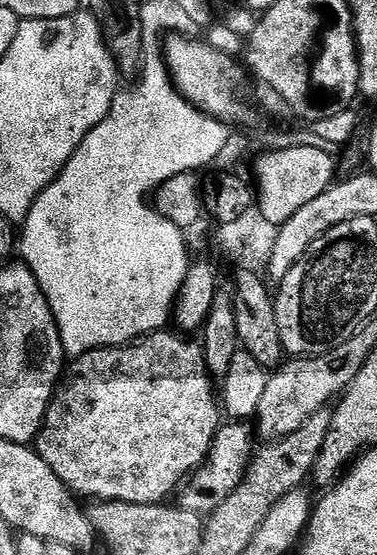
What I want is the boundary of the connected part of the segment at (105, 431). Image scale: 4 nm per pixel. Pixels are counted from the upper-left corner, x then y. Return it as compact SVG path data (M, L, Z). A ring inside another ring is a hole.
M171 329L152 331L143 336L134 345L99 346L96 351L86 351L83 355L72 358L64 370L59 386L55 388L55 398L47 407L47 415L43 418L43 429L37 436L37 452L76 496L84 495L87 501L104 503L136 503L137 505L163 505L167 499L176 494L184 486L185 480L194 475L196 469L207 459L211 442L221 426L221 403L217 398L217 387L203 356L203 348L191 337L184 337Z

